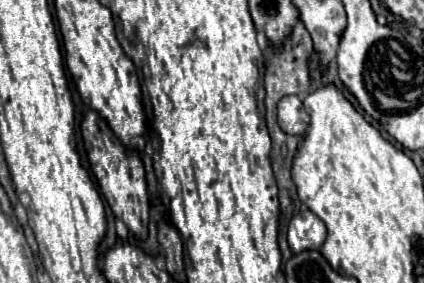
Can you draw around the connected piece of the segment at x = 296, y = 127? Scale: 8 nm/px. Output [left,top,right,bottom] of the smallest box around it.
[278,96,308,136]

